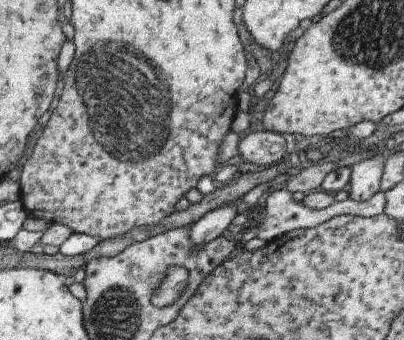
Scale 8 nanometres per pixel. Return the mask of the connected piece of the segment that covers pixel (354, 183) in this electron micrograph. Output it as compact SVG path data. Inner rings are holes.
M381 155L361 160L351 166L349 181L349 198L357 202L367 202L377 192L381 191L381 176L385 158Z

